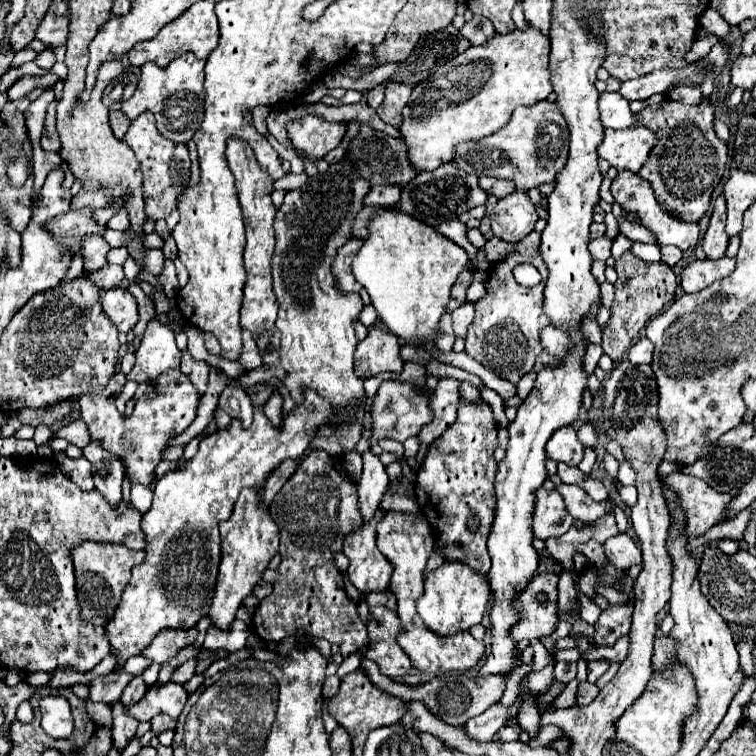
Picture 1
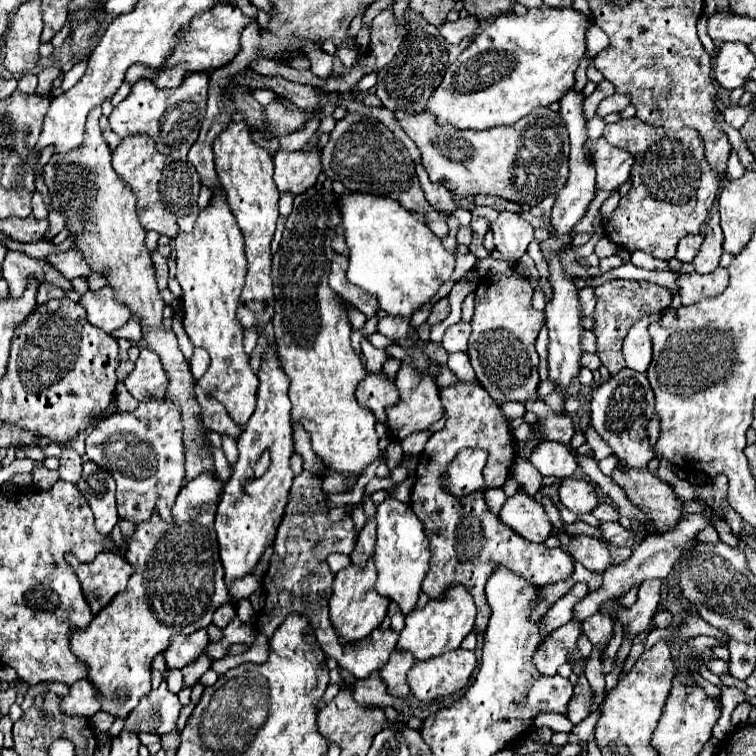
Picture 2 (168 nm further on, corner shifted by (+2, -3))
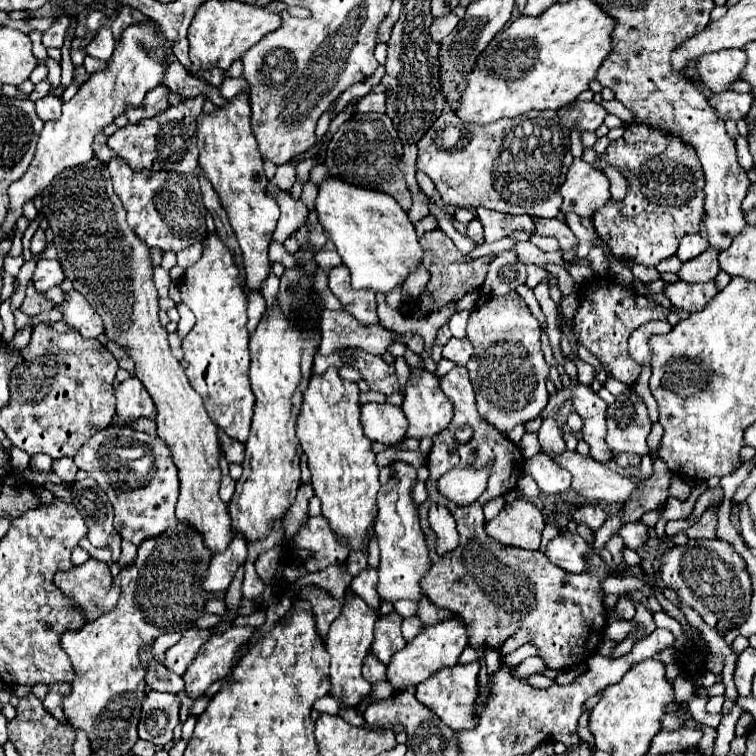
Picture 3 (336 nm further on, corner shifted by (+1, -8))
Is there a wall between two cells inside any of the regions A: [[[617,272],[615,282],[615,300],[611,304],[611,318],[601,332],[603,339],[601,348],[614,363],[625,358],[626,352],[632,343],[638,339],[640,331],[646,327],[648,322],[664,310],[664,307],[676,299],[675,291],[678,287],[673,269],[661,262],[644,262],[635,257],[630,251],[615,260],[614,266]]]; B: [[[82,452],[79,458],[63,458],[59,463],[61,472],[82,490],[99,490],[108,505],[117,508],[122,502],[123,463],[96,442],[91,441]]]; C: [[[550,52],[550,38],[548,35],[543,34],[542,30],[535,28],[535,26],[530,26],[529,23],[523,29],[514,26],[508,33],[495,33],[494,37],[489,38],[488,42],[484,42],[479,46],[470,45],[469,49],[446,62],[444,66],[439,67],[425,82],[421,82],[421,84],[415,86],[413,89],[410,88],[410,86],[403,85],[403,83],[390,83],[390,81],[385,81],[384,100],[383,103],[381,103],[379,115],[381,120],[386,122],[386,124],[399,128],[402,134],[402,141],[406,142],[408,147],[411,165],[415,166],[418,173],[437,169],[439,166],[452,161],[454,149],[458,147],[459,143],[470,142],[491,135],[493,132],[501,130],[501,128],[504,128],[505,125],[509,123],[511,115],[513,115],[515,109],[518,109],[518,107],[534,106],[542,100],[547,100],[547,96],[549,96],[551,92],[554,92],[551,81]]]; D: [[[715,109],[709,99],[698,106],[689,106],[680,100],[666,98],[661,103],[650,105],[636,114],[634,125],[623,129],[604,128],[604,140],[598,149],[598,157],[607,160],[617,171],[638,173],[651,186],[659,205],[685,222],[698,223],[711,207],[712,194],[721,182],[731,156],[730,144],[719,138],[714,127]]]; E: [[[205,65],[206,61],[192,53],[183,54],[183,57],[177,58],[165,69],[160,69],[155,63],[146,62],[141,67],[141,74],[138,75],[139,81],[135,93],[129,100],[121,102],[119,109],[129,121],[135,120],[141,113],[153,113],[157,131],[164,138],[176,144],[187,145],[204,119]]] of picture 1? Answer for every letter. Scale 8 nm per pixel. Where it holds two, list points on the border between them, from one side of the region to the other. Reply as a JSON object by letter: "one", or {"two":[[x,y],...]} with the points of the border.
{"A":"one","B":{"two":[[82,456],[90,464],[91,481],[95,488]]},"C":{"two":[[412,89],[408,102],[401,110],[402,122],[398,127]]},"D":{"two":[[634,126],[640,125],[648,128],[655,137],[650,147],[650,152],[638,172]]},"E":"one"}

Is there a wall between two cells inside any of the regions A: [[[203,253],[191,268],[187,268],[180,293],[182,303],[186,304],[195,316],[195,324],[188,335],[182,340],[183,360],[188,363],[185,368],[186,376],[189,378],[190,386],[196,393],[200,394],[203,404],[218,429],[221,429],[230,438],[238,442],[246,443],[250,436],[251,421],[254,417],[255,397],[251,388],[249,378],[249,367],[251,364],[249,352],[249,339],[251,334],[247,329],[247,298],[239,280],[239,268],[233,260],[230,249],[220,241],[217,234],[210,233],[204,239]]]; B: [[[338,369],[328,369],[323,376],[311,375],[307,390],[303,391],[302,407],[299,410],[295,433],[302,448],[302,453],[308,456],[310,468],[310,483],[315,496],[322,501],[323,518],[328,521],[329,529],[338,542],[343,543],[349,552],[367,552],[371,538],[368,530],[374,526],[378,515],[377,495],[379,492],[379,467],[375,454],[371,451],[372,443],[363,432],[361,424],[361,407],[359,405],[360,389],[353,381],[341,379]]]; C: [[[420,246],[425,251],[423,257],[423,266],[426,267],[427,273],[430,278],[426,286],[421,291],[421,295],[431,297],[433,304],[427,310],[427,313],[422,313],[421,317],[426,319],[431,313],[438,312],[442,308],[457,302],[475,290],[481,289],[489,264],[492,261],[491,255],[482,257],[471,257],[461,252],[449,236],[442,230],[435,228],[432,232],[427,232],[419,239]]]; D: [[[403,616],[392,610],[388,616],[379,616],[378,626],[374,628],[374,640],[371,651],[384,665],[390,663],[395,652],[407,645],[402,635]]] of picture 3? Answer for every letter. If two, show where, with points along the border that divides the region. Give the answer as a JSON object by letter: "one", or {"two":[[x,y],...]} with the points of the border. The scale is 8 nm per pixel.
{"A":"one","B":"one","C":"one","D":"one"}

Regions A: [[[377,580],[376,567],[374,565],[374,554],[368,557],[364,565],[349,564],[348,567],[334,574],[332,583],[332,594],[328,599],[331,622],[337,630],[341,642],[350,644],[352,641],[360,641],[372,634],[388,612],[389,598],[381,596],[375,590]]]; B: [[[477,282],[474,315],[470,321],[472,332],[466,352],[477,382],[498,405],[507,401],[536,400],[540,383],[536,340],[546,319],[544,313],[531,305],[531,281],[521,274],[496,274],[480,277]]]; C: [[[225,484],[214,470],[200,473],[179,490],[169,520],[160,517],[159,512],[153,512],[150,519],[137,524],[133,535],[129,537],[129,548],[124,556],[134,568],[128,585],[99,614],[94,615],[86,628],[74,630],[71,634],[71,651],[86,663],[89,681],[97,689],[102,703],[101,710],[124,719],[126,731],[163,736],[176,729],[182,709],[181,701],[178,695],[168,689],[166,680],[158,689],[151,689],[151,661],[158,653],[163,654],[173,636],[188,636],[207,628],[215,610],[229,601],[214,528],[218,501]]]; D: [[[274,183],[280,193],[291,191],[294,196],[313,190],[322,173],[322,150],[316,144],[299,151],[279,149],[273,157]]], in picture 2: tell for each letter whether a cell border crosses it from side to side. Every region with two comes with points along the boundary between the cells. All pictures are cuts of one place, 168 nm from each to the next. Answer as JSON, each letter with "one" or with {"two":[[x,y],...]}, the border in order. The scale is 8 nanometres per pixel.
{"A":"one","B":"one","C":{"two":[[151,689],[136,704],[124,719]]},"D":"one"}

